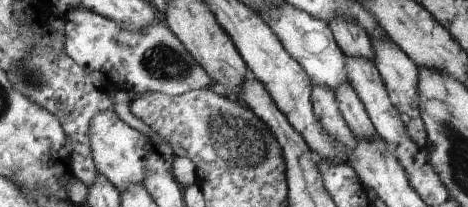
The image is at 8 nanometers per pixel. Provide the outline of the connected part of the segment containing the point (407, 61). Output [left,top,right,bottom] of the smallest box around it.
[372,39,428,148]

